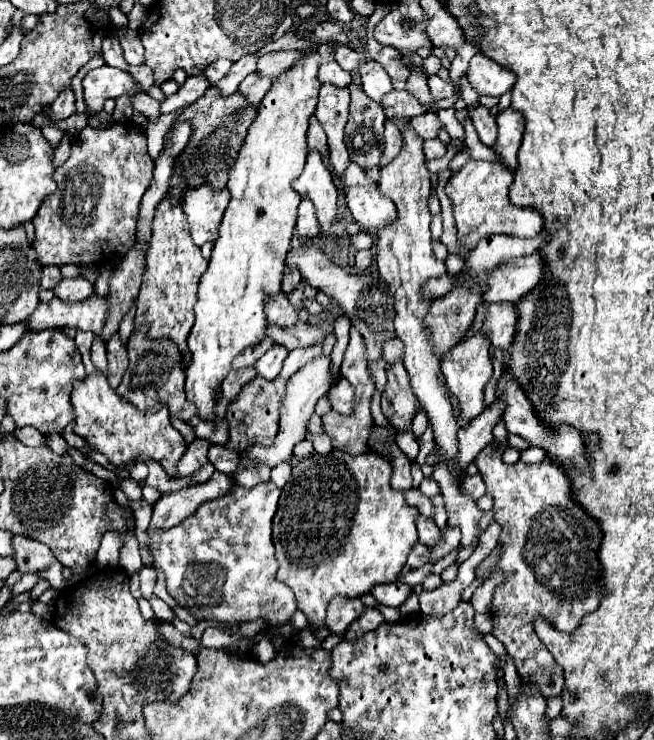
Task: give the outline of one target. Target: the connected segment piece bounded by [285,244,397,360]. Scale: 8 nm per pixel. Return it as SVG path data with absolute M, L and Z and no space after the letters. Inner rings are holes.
M303 244L299 250L289 250L287 254L287 264L297 264L301 270L301 276L315 288L323 290L329 298L333 298L339 308L343 310L345 316L349 316L351 324L363 334L367 342L367 354L369 360L381 358L385 340L393 340L395 328L393 328L393 316L395 316L395 304L393 304L393 294L391 288L385 280L381 280L377 270L367 270L367 272L349 272L347 268L335 264L329 260L315 244Z

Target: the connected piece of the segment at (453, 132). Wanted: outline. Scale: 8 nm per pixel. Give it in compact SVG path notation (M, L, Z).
M453 108L439 110L437 116L439 116L439 120L441 120L441 128L447 130L451 138L465 138L463 126L461 126L461 122L455 118L455 110L453 110Z

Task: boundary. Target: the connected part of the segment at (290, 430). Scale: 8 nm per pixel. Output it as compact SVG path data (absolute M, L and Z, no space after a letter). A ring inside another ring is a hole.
M327 356L315 358L311 362L307 362L299 372L295 372L289 382L287 382L287 394L283 398L283 406L281 406L281 418L279 418L279 432L277 438L273 442L273 446L263 446L263 444L255 444L249 446L241 458L241 466L249 466L249 464L267 464L267 466L277 466L279 462L289 462L293 458L293 448L297 442L305 440L307 436L307 422L313 416L315 404L317 400L329 392L331 386L331 360Z

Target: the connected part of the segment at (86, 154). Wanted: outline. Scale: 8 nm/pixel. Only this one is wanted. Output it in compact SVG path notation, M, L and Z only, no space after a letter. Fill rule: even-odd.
M115 122L109 128L83 128L71 148L71 156L63 162L61 168L55 170L53 180L57 182L57 192L47 196L33 218L35 240L33 248L37 252L37 260L43 266L63 266L63 264L93 264L109 262L117 254L127 254L135 244L135 226L137 212L141 204L141 196L149 188L153 178L153 160L147 154L145 134L133 130L129 124Z

